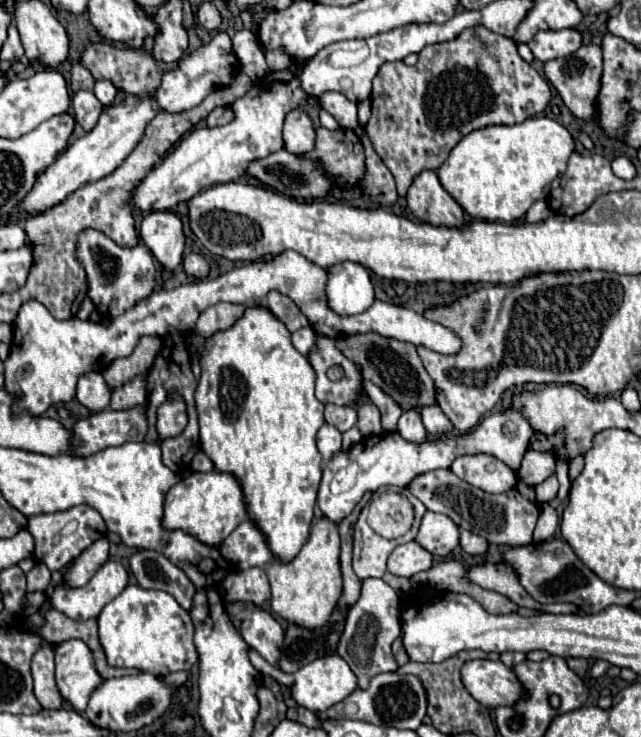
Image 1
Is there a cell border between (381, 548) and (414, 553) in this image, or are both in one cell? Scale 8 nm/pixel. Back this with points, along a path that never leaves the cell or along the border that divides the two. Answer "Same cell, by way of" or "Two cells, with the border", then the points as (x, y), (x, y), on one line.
Two cells, with the border (388, 572), (387, 561), (393, 549), (403, 543), (416, 540)

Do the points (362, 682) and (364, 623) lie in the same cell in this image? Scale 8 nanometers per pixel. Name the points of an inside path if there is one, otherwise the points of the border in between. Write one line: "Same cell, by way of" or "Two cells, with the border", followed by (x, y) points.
Same cell, by way of (362, 653)

